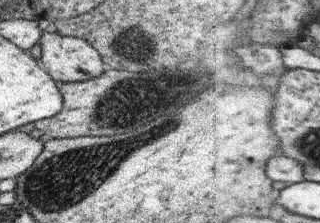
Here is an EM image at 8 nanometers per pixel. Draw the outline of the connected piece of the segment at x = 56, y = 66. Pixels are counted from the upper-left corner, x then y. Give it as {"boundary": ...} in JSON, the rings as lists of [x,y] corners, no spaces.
{"boundary":[[[43,31],[38,39],[40,59],[49,77],[58,82],[82,82],[105,70],[98,50],[84,39]]]}

